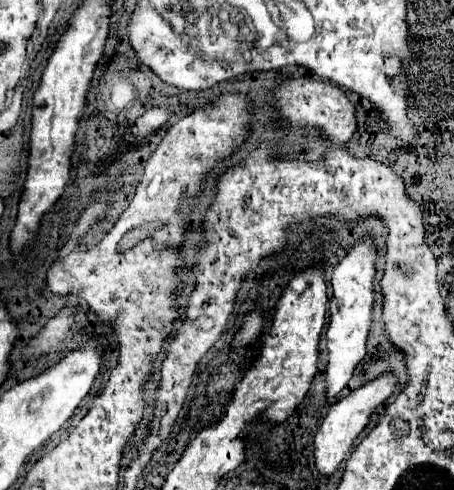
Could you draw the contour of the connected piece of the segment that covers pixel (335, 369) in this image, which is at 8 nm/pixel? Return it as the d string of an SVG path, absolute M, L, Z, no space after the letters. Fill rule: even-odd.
M371 238L361 240L353 250L335 266L331 276L333 300L329 302L329 326L325 332L329 362L325 370L327 382L327 400L335 398L353 376L355 366L365 356L365 342L371 328L371 310L373 310L373 278L375 278L375 260L377 250Z

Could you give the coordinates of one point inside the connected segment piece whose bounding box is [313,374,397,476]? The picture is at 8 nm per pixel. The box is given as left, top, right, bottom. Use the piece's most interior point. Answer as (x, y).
(346, 419)

